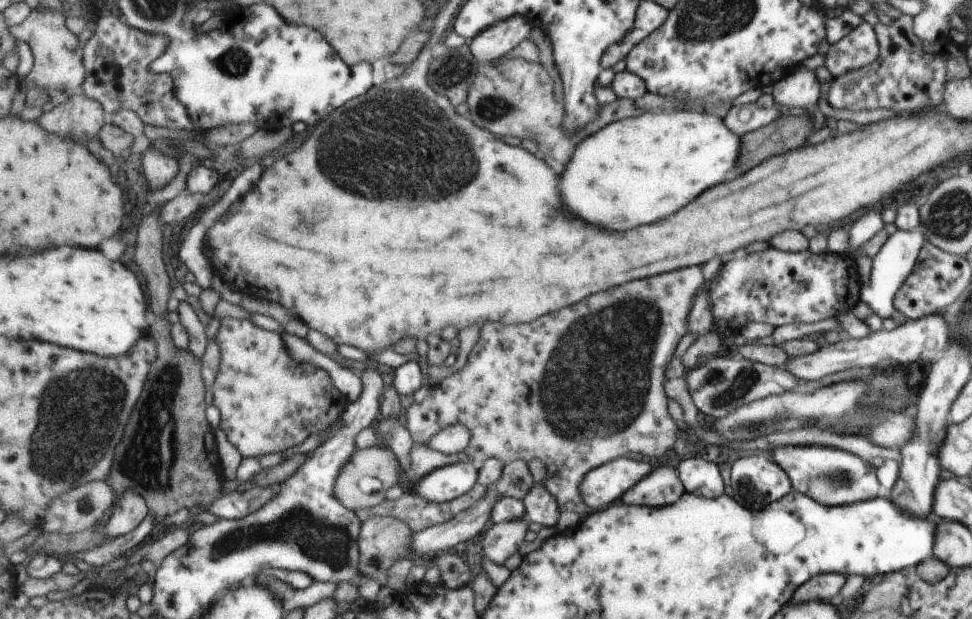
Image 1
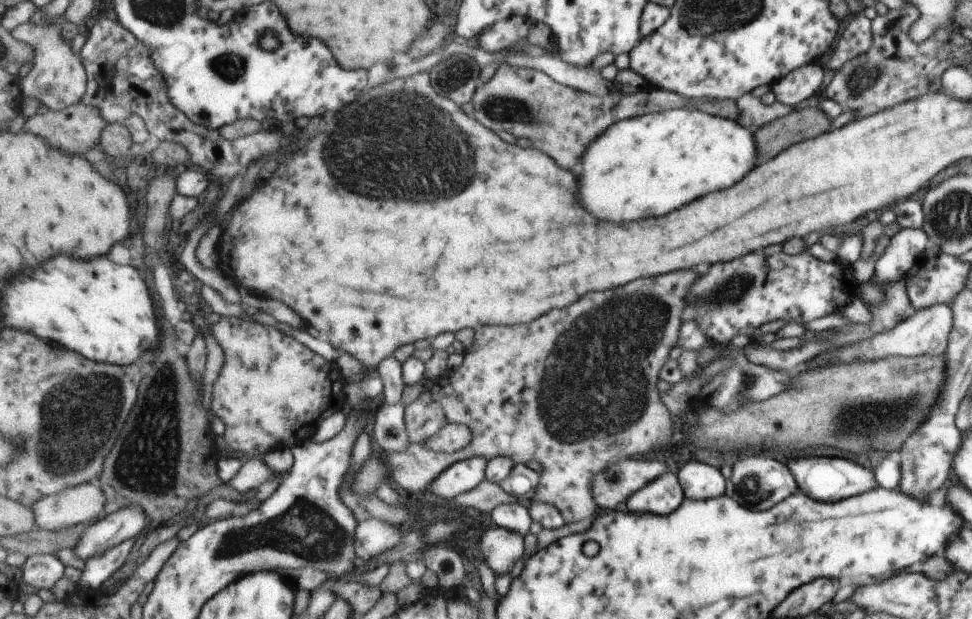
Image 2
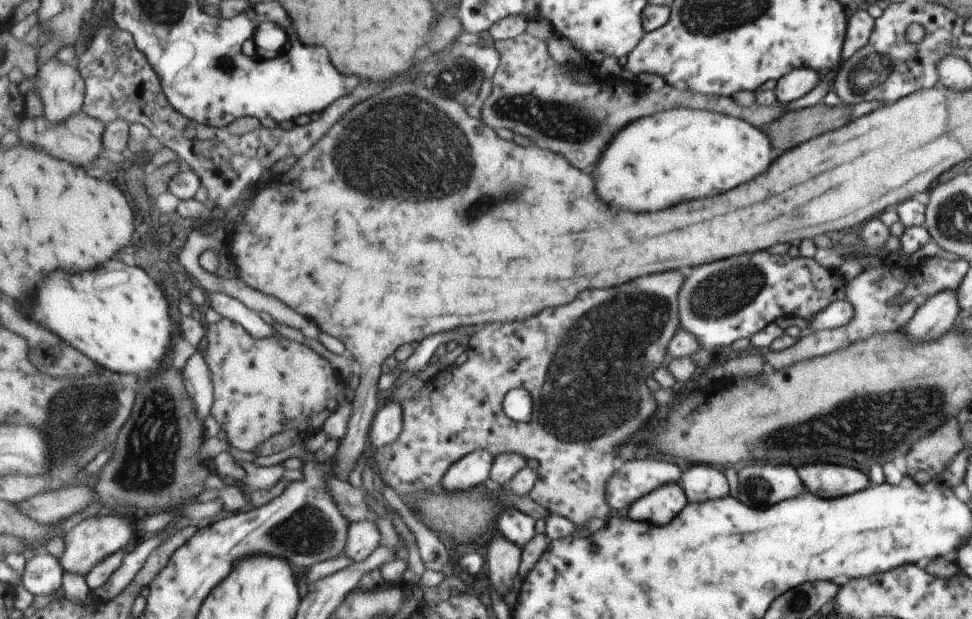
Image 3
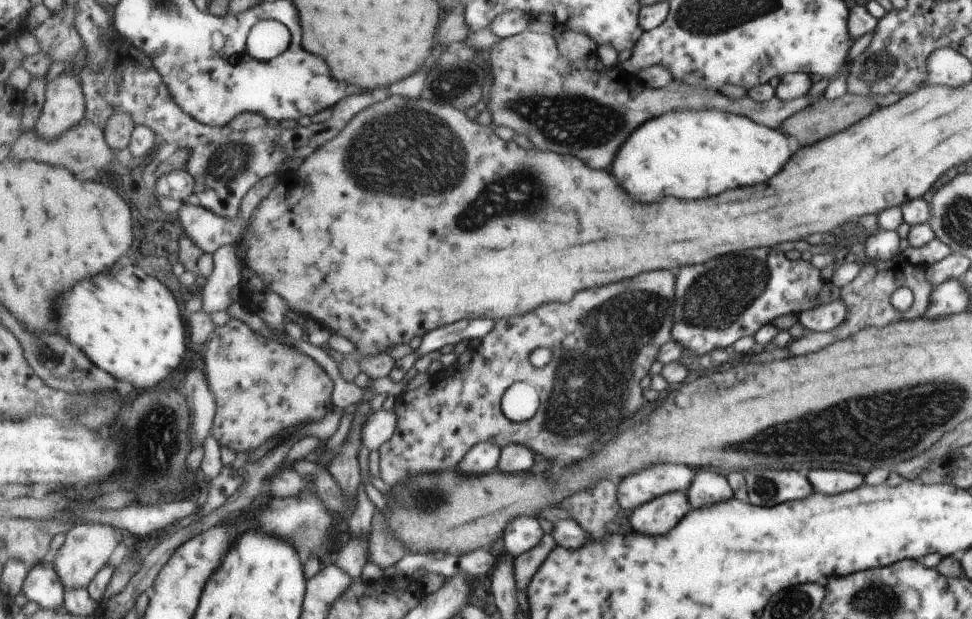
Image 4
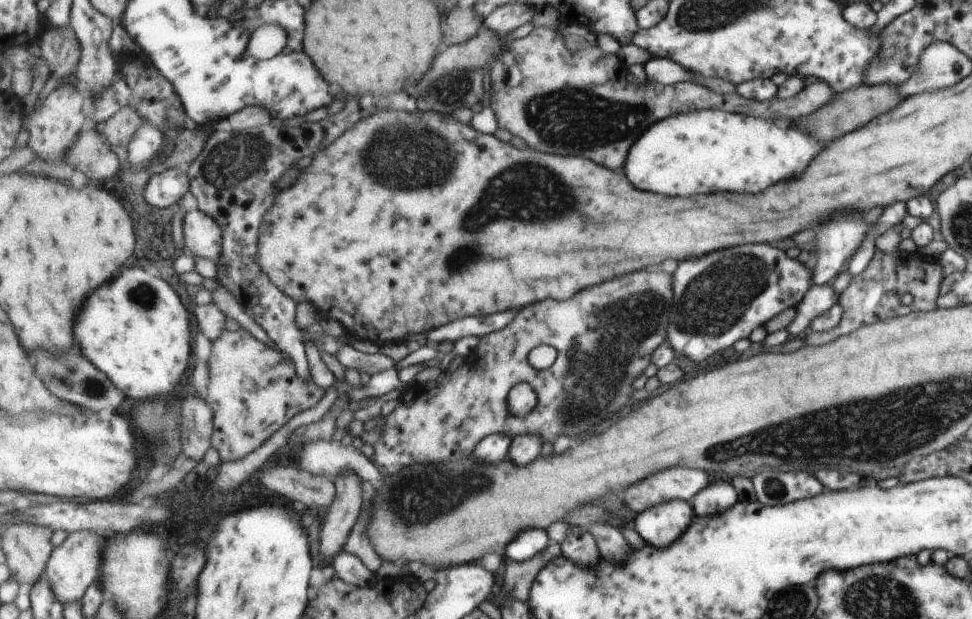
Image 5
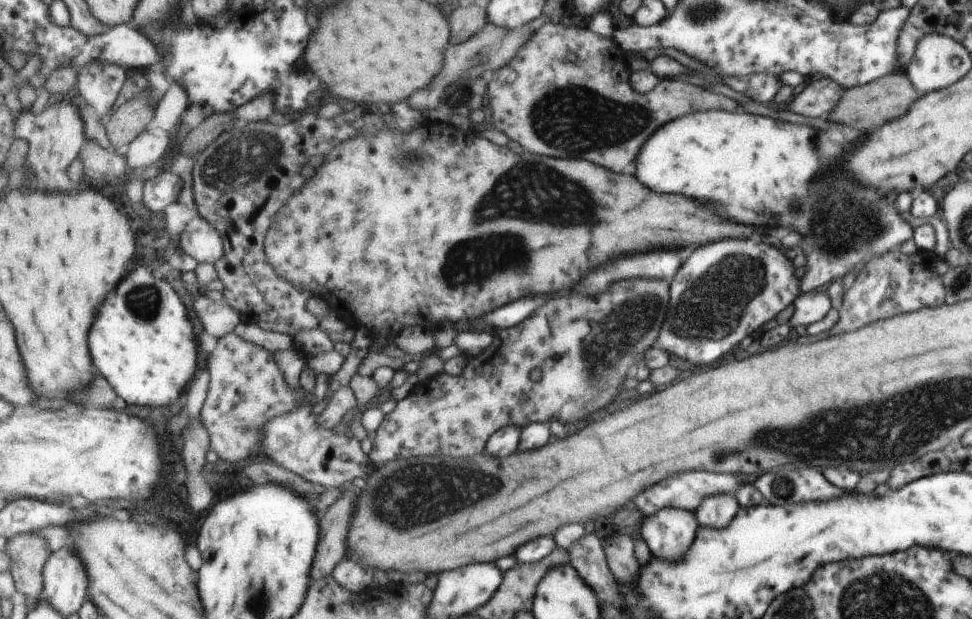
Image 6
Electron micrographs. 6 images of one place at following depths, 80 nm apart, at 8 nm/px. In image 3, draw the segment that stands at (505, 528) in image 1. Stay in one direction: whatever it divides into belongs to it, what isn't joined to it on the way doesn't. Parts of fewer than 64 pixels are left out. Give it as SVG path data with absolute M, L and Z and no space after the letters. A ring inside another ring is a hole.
M503 536L490 539L485 548L485 557L488 564L488 576L491 580L491 585L499 593L503 600L503 595L507 590L513 586L515 576L520 574L520 564L523 557L522 546L517 543L511 542L507 537Z

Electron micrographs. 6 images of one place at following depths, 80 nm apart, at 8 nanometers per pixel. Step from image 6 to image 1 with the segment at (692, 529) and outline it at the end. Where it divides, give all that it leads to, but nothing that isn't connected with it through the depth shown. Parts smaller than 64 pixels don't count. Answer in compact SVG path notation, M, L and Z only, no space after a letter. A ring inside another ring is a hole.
M655 466L647 478L641 478L637 486L627 490L621 500L629 504L665 506L675 502L684 493L684 485L671 466Z

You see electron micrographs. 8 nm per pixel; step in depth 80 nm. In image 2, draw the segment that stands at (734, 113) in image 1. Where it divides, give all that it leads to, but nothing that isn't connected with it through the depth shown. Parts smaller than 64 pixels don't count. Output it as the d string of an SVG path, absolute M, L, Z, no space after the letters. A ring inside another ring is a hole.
M750 93L739 96L735 100L735 107L737 115L733 122L752 131L794 109L792 106L785 106L775 100L770 105L764 105L758 98L752 97Z

